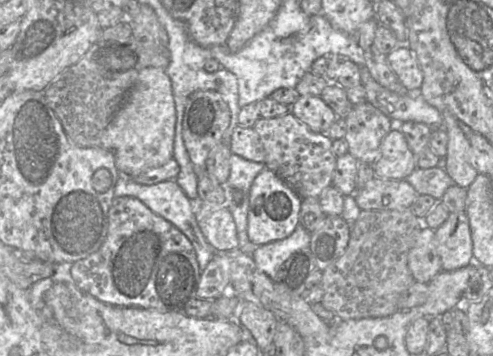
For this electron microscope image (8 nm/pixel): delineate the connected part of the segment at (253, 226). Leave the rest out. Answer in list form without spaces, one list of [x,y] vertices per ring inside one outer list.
[[[265,168],[254,179],[249,193],[247,234],[256,246],[290,236],[299,224],[301,197],[274,172]]]

